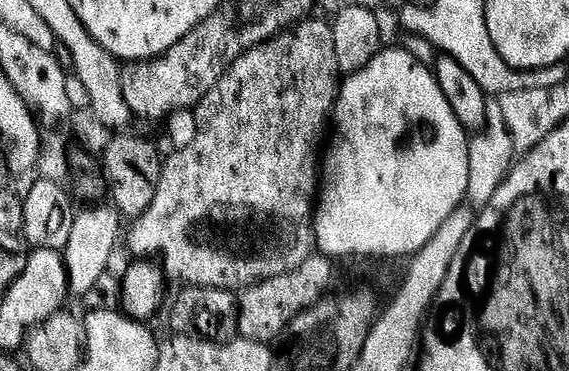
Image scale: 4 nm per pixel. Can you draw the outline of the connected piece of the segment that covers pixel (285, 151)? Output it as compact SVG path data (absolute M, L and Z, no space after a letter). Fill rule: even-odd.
M308 18L300 24L292 24L290 28L272 36L264 44L258 44L247 52L241 53L227 68L217 86L205 94L205 98L193 109L197 122L197 136L189 146L172 151L163 161L161 178L157 182L157 192L153 194L153 202L149 202L149 210L141 214L130 225L131 233L127 236L127 248L132 257L158 261L166 279L180 280L180 285L193 288L226 288L242 290L252 284L259 284L269 278L277 278L277 274L289 274L289 270L297 270L301 262L305 262L316 251L315 246L315 206L317 203L317 185L321 180L321 148L323 131L328 131L329 121L333 116L335 97L339 95L341 73L337 66L337 46L333 43L333 30L328 21Z

